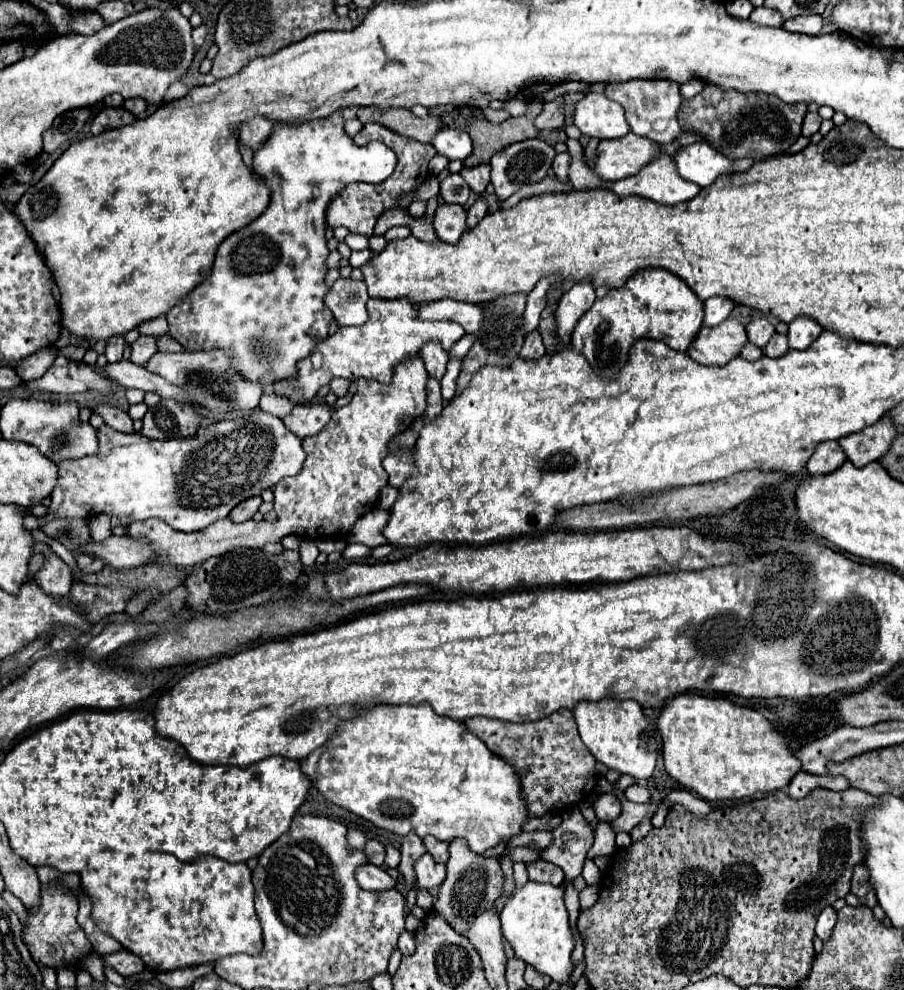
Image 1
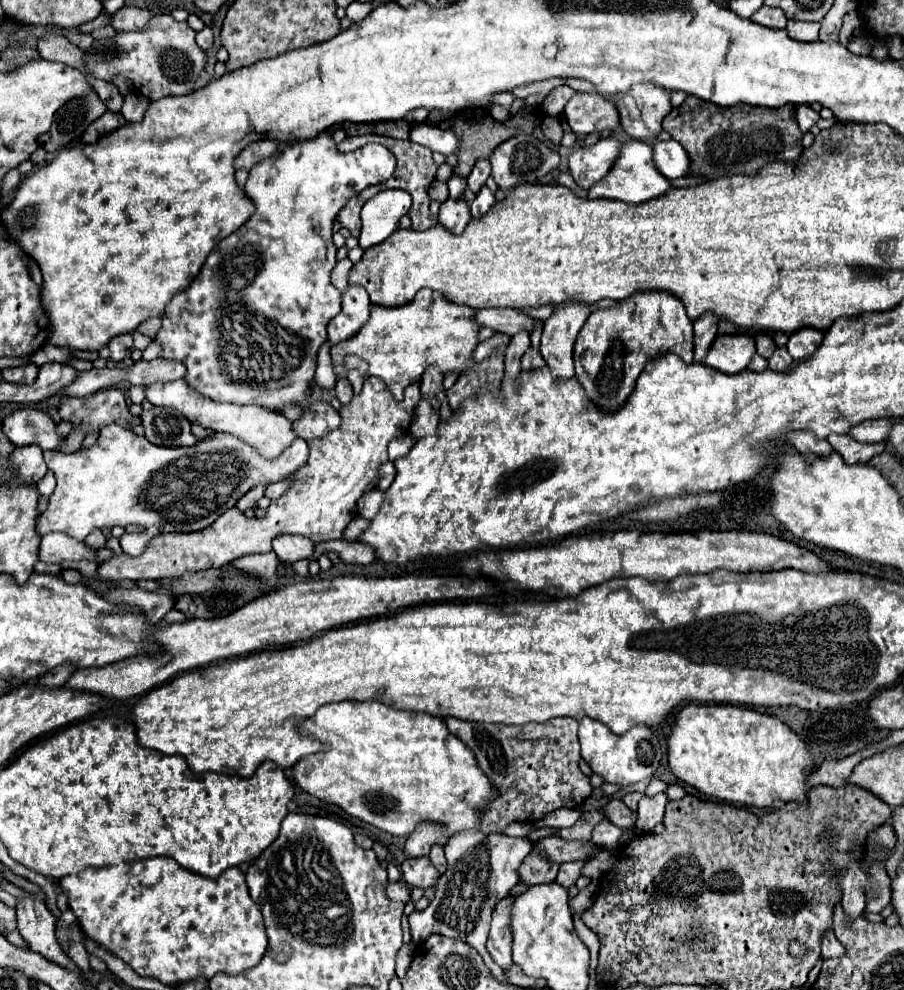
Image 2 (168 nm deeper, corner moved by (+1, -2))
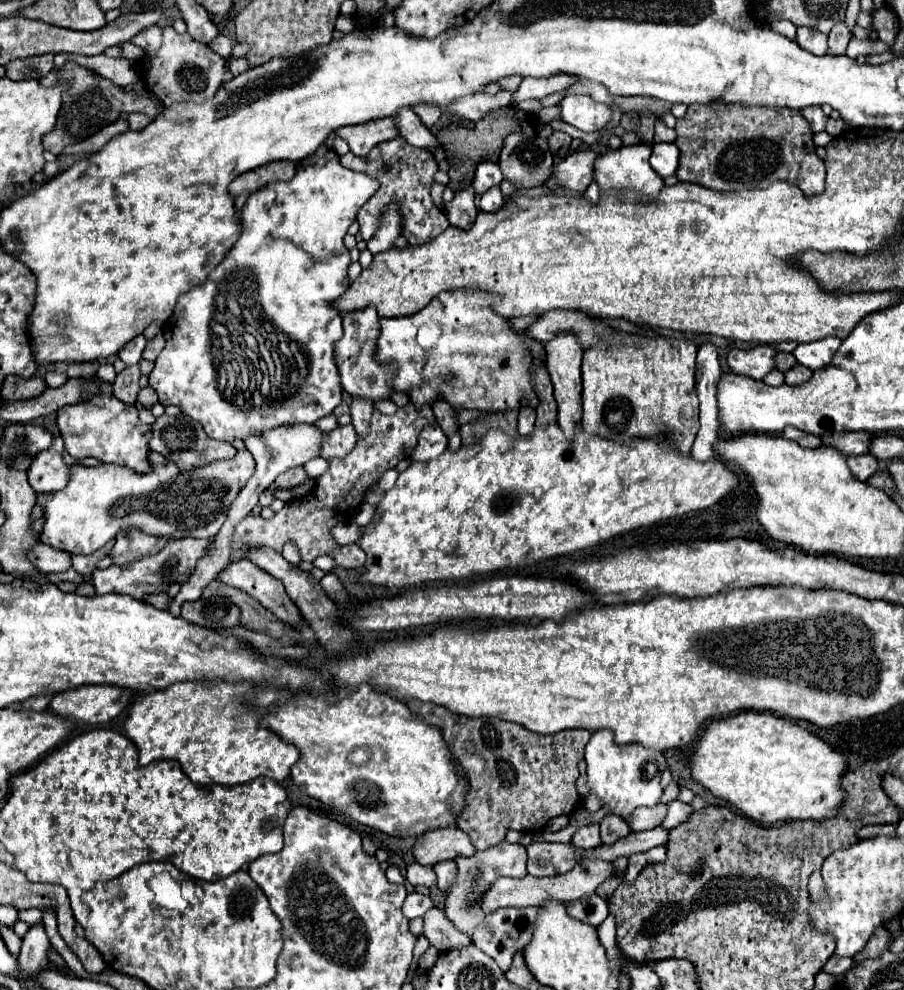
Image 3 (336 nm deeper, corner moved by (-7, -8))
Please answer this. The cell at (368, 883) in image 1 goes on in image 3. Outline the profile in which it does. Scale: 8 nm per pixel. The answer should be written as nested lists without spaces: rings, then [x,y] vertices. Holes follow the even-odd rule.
[[[412,892],[412,894],[408,894],[406,900],[404,900],[404,916],[410,918],[410,920],[412,920],[412,918],[418,918],[418,916],[424,916],[430,906],[432,906],[430,896]]]

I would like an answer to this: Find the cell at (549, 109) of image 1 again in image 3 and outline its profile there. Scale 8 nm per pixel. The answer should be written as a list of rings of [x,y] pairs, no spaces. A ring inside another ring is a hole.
[[[560,130],[552,132],[552,136],[548,138],[550,150],[558,158],[566,158],[570,154],[570,142],[572,142],[572,138],[566,132],[560,132]]]

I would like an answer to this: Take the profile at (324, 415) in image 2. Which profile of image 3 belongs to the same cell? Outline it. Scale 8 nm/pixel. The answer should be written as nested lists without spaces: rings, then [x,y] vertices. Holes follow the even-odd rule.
[[[336,426],[330,432],[324,432],[324,442],[320,446],[320,456],[330,458],[344,458],[356,444],[356,432],[354,426]]]

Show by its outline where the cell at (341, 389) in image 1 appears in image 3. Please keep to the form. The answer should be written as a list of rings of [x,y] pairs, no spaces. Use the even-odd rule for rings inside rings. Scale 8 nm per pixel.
[[[354,398],[350,404],[350,416],[352,416],[352,426],[356,428],[358,438],[362,438],[362,434],[368,432],[368,422],[372,416],[374,404],[366,398]]]

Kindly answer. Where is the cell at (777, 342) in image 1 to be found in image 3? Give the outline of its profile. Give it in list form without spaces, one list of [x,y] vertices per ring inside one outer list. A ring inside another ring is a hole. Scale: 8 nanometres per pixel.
[[[796,364],[788,372],[784,372],[786,384],[800,384],[800,382],[806,382],[810,376],[812,376],[812,370],[804,368],[802,364]]]

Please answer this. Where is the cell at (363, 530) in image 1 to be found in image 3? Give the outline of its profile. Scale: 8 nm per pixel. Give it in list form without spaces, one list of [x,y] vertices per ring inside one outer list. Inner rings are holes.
[[[352,522],[352,524],[340,524],[340,526],[332,528],[332,536],[334,536],[334,540],[336,540],[340,546],[358,542],[358,540],[360,540],[360,534],[362,534],[362,530],[360,530],[360,526],[354,524],[354,522]]]

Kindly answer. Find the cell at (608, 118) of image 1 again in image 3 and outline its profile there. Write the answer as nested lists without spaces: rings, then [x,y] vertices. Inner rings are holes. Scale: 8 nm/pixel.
[[[568,94],[560,102],[560,112],[564,122],[576,126],[582,132],[602,130],[612,118],[612,110],[606,104],[598,104],[590,96],[574,96],[574,94]]]

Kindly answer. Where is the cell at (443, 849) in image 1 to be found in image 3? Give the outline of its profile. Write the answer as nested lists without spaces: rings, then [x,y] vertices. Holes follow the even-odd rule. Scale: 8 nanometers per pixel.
[[[444,860],[444,862],[436,864],[434,872],[438,874],[438,888],[448,892],[448,888],[452,886],[452,882],[456,878],[456,864],[454,864],[454,860]]]

